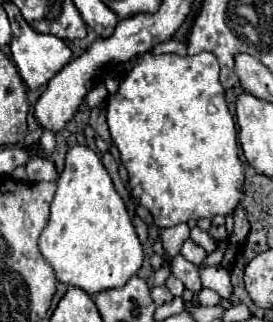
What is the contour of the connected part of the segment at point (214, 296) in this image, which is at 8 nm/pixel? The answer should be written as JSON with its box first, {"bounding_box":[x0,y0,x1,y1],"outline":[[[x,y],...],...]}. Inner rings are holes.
{"bounding_box":[198,288,222,306],"outline":[[[202,288],[202,292],[200,292],[198,296],[202,298],[202,302],[200,302],[200,298],[198,298],[198,304],[200,304],[200,306],[210,306],[210,304],[216,306],[216,304],[220,304],[220,300],[222,300],[218,293],[209,288]],[[212,300],[214,300],[214,302],[212,302]]]}

